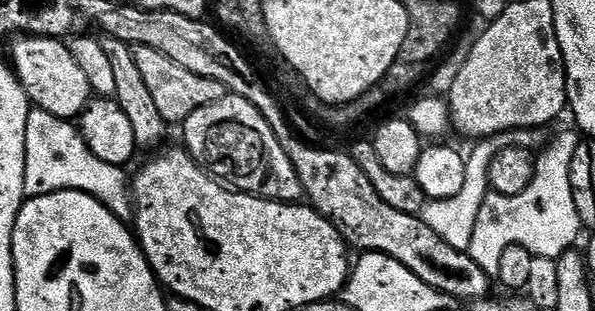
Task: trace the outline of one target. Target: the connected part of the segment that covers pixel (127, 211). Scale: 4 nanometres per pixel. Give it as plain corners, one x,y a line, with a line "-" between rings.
31,110
28,114
24,166
24,190
27,197
64,190
87,192
119,220
126,222
132,216
132,188
128,183
128,176
126,180
126,174
123,169
108,162
100,162
100,158
96,158
96,154
92,154
92,150
84,142
81,131
71,121
41,110

